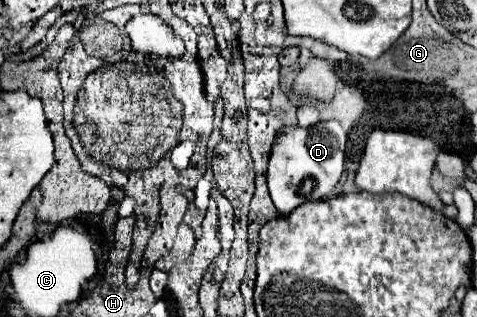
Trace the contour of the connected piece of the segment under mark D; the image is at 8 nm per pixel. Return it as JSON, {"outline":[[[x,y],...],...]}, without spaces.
{"outline":[[[336,120],[320,122],[310,128],[288,126],[276,140],[268,164],[268,190],[278,212],[286,216],[304,202],[326,198],[344,172],[344,148],[346,132]]]}

